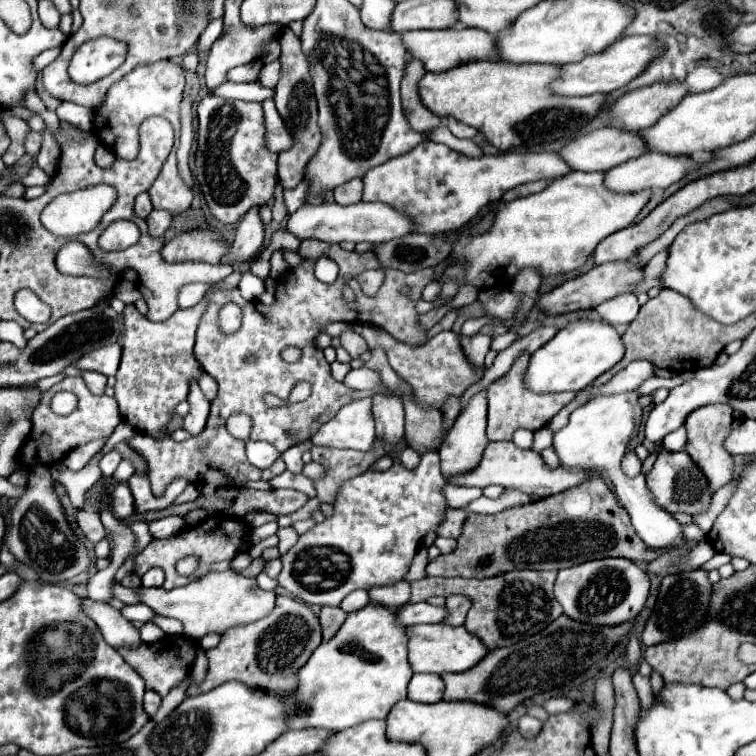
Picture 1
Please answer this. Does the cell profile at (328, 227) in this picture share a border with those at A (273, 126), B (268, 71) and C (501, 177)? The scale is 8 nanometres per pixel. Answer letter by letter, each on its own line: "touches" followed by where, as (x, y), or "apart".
A: apart
B: apart
C: touches (392, 208)

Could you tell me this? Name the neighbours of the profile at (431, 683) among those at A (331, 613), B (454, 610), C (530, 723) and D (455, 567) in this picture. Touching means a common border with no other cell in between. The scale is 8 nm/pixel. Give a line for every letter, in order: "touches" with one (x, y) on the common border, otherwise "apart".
A: apart
B: apart
C: apart
D: apart

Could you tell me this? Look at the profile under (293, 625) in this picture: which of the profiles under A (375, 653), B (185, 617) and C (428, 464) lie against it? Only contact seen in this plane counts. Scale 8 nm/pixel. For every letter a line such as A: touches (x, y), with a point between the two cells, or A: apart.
A: touches (301, 667)
B: touches (254, 620)
C: touches (297, 598)

